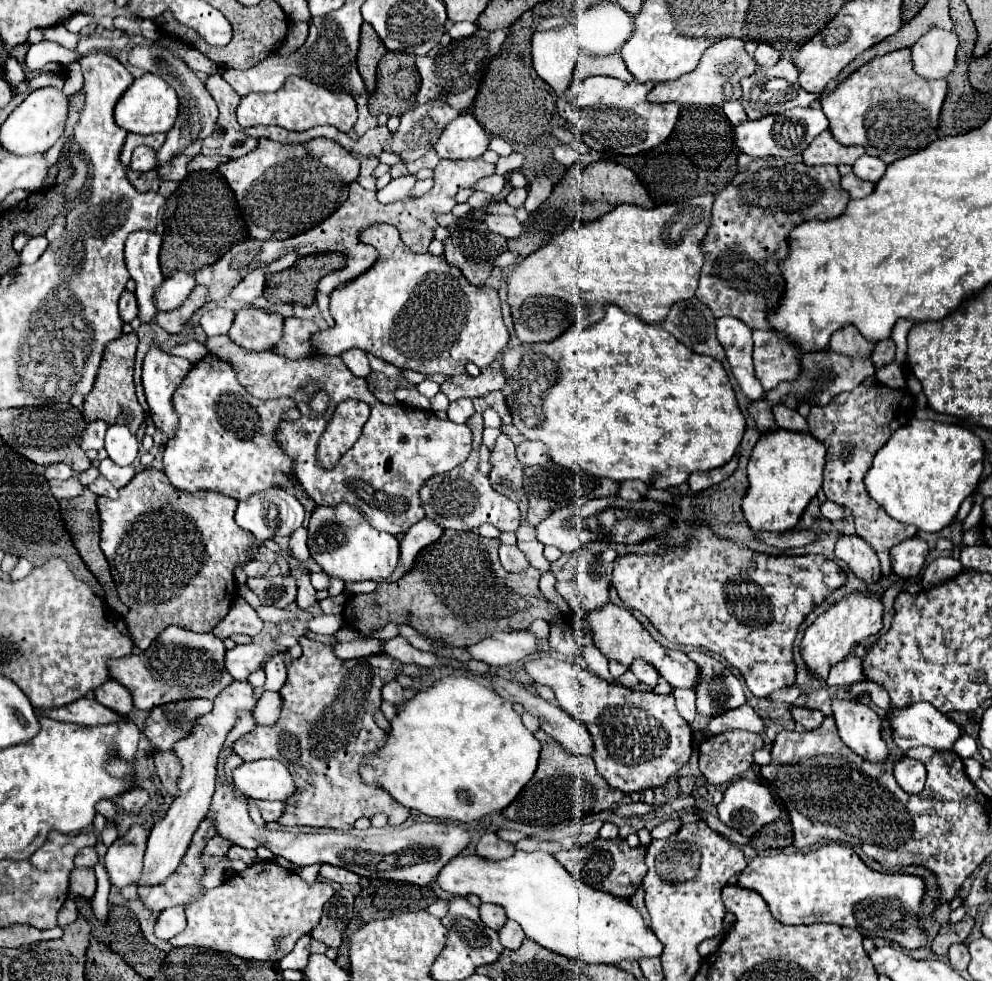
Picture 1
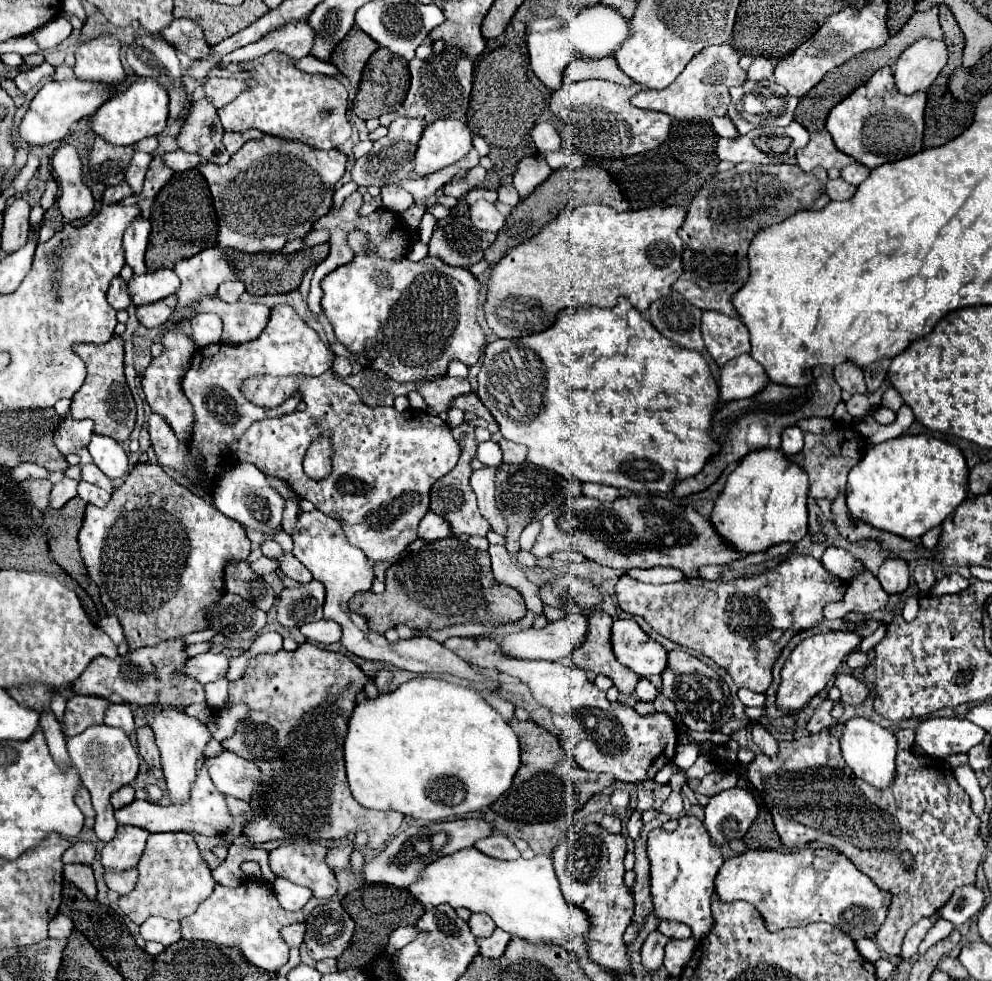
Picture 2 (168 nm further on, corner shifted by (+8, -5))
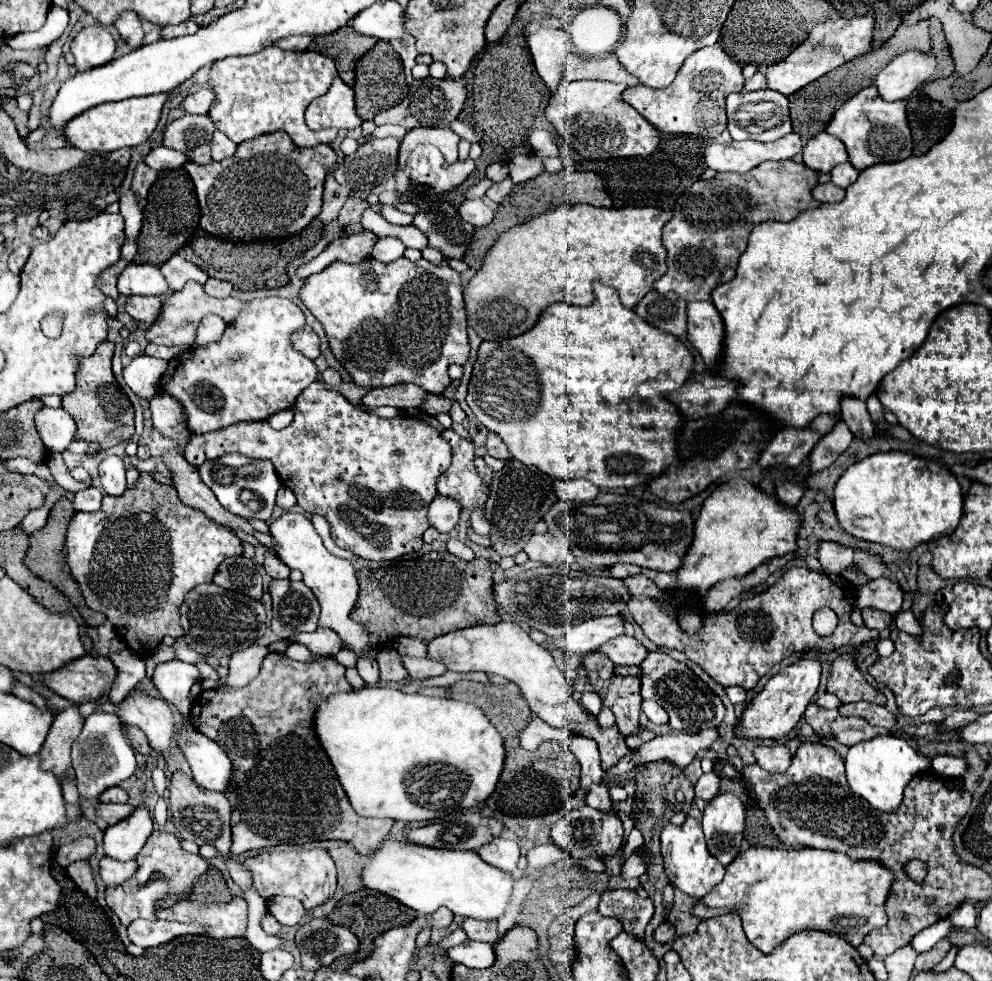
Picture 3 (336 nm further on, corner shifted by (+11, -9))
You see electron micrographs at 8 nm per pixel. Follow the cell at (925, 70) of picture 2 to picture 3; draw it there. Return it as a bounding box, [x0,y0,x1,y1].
[874,51,936,101]

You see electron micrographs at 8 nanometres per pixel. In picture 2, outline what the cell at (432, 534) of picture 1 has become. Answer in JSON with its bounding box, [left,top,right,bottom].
[417,511,451,541]

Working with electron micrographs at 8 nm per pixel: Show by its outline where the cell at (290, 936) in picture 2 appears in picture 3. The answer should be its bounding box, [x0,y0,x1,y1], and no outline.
[260,913,282,935]

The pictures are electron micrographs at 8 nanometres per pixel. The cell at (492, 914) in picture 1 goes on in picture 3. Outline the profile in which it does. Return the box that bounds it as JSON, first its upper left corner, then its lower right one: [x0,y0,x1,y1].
[462,919,498,943]

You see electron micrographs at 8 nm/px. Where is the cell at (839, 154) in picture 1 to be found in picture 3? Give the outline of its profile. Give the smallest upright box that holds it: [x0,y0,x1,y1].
[802,133,848,173]

